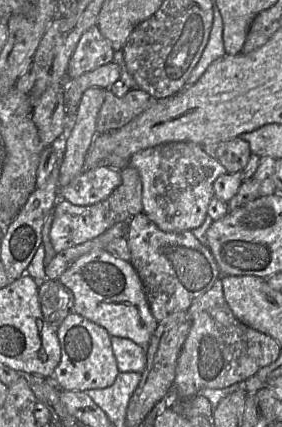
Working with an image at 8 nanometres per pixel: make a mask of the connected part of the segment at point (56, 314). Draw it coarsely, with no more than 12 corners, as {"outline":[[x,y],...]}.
{"outline":[[58,280],[40,283],[43,317],[58,328],[72,313],[73,293]]}

